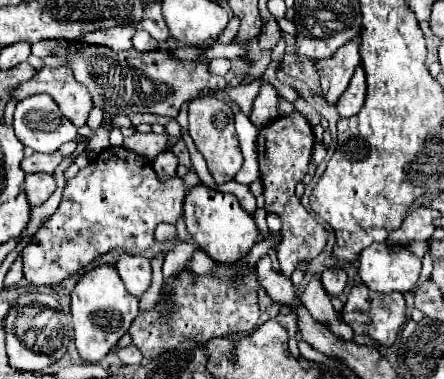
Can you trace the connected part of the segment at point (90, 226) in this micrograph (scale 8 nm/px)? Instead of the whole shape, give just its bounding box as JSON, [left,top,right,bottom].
[22,148,186,286]

